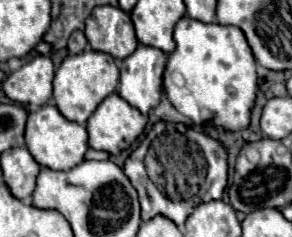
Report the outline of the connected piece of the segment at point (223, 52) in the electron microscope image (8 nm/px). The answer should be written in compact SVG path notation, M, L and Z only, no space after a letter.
M184 16L174 28L176 50L168 54L162 88L172 106L194 124L212 124L226 132L240 132L250 126L258 92L256 58L248 48L244 32L218 22L204 24Z

